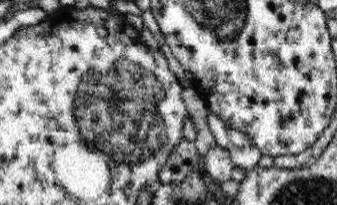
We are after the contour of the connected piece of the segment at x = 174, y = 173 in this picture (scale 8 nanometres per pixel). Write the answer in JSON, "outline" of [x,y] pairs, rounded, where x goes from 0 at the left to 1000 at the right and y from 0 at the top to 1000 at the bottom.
{"outline":[[[546,668],[513,717],[484,829],[472,834],[472,898],[531,902],[573,824],[593,824],[596,771],[579,722],[579,693]]]}

